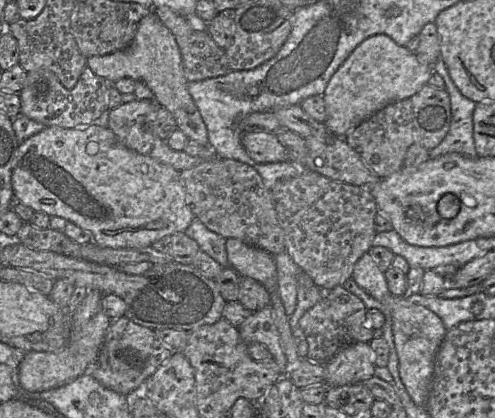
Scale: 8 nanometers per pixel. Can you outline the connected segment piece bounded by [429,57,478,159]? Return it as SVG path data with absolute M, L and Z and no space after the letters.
M441 57L434 64L433 72L439 74L445 82L451 103L451 123L442 142L430 150L429 159L452 152L469 158L478 157L473 139L473 112L477 103L466 98L455 86Z

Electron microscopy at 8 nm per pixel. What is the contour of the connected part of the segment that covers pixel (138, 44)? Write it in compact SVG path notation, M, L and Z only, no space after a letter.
M151 10L140 22L132 42L123 50L87 59L87 66L94 74L115 83L122 78L143 82L153 92L154 99L172 114L178 129L189 140L203 147L208 146L208 131L201 114L188 92L180 49L171 31Z

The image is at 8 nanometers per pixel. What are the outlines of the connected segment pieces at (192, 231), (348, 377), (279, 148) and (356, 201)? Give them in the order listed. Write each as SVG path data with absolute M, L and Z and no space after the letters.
M196 218L184 233L195 240L201 251L216 260L223 268L229 266L226 252L226 238L209 230Z
M357 342L340 349L325 365L326 385L362 383L374 376L376 364L370 343Z
M247 132L241 142L249 156L258 163L276 163L288 161L285 147L274 133Z
M305 170L299 176L279 180L271 191L284 231L285 251L301 270L323 291L341 286L352 278L355 263L370 251L377 233L375 217L379 209L370 188L335 181L318 172Z

